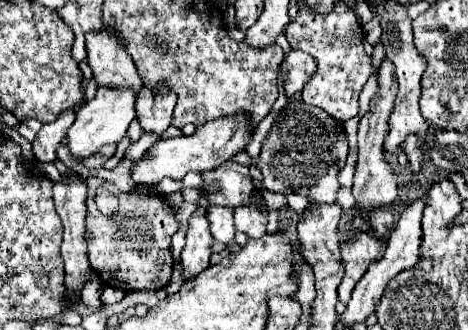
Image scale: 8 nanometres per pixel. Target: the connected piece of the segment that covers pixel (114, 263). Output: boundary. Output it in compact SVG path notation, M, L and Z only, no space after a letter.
M89 179L89 197L87 197L87 235L89 235L89 263L93 271L101 277L101 281L109 287L117 287L123 291L141 291L141 289L161 289L169 283L173 259L171 259L171 235L179 229L179 223L173 217L171 205L165 199L159 199L153 189L137 187L129 193L117 193L119 209L113 217L101 215L95 205L95 189Z

